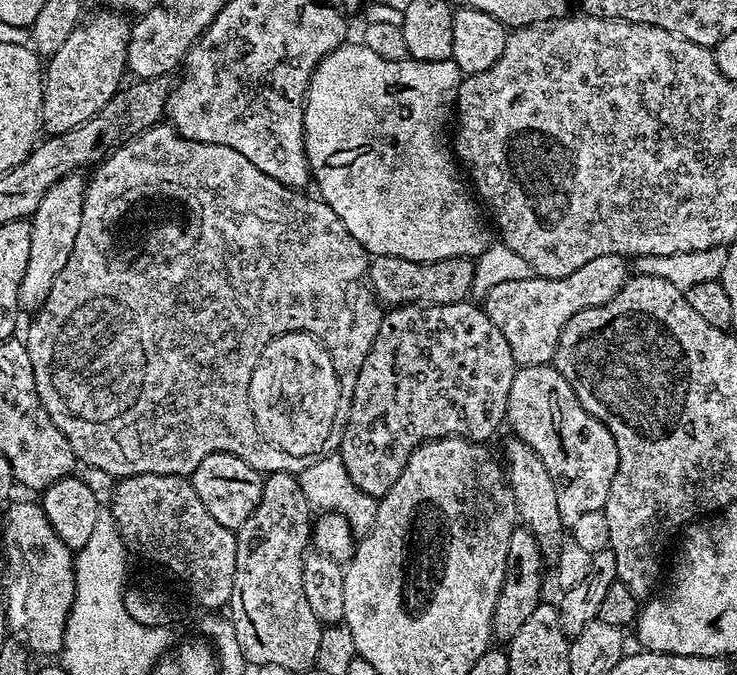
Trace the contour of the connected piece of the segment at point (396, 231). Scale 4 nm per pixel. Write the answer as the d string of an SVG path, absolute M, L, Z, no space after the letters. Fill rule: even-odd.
M345 42L320 59L308 80L308 91L304 97L304 149L308 159L308 171L314 181L314 188L316 184L317 190L315 189L315 191L318 193L319 199L328 204L330 210L334 210L334 214L338 214L338 218L342 218L346 230L350 230L350 234L354 234L354 238L358 238L360 245L372 256L397 256L398 258L410 258L410 262L434 262L455 256L475 258L482 255L493 244L494 232L458 167L454 148L450 143L450 121L454 116L456 95L462 79L460 67L450 58L446 60L413 60L411 58L387 60L378 58L378 54L374 54L374 50L367 48L363 42L352 43Z

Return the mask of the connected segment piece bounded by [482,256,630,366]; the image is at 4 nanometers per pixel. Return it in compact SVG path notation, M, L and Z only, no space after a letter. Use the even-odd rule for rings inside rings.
M603 256L586 262L586 266L578 266L578 270L574 270L574 274L566 274L566 278L546 278L533 274L518 282L498 282L498 286L494 286L494 290L482 298L482 307L490 322L502 330L502 338L510 342L510 354L514 354L517 365L552 364L558 338L566 322L570 322L574 314L602 306L614 298L629 279L630 264L625 257Z

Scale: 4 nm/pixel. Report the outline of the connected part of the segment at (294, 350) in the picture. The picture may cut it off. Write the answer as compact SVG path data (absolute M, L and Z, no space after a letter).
M287 332L266 344L250 378L248 408L267 443L274 440L296 454L320 454L339 404L337 374L320 341L308 332Z

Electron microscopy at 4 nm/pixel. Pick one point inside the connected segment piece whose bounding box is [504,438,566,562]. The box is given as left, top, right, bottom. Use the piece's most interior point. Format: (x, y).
(536, 497)

